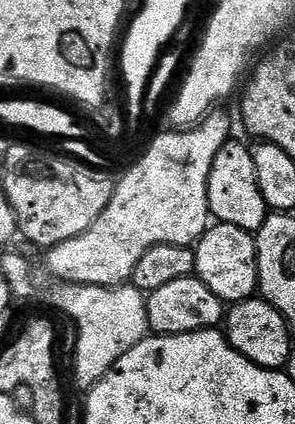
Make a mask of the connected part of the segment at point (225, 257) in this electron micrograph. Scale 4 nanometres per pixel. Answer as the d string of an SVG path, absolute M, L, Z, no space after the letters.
M214 223L196 242L194 254L195 274L222 302L248 301L258 293L258 242L255 234L240 227Z

